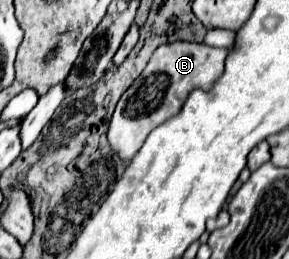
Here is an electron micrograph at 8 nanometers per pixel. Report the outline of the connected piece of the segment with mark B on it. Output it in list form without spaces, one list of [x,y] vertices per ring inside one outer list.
[[[174,41],[160,45],[142,75],[132,83],[132,87],[120,97],[116,111],[110,119],[108,143],[114,155],[118,155],[126,165],[134,159],[138,149],[142,147],[148,133],[174,117],[190,91],[194,89],[210,89],[220,73],[224,71],[224,61],[228,57],[228,47],[210,47],[206,43],[190,43],[190,41]]]

